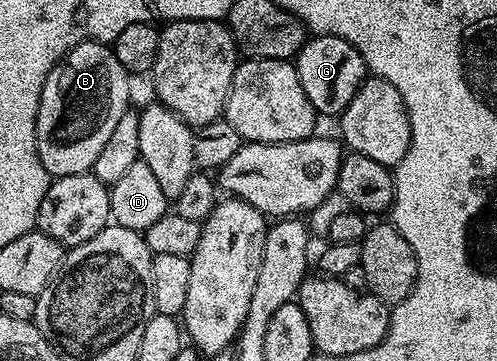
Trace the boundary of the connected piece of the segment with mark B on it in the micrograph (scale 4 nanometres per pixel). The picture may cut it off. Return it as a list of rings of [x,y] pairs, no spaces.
[[[95,40],[71,48],[50,70],[36,115],[36,149],[49,177],[82,174],[91,169],[118,118],[129,111],[128,80],[130,73],[118,62],[111,47]]]

